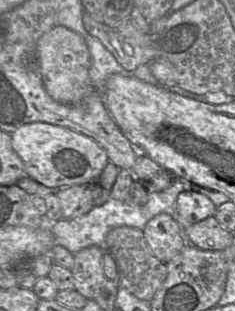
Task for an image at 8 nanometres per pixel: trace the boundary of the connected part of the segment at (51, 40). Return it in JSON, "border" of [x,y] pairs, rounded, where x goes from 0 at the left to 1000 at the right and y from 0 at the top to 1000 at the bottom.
{"border":[[[234,84],[153,135],[191,289],[255,331],[328,334],[391,289],[383,260],[387,180],[357,125],[323,103]]]}

